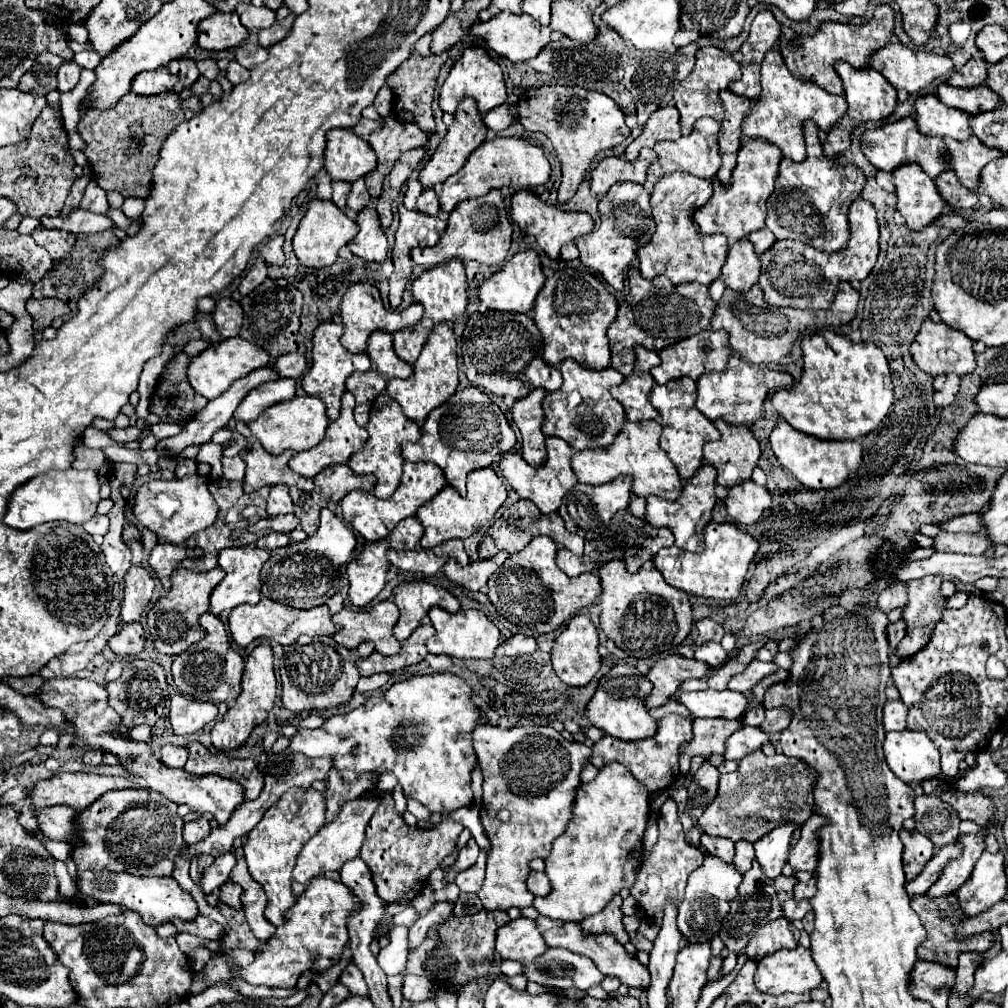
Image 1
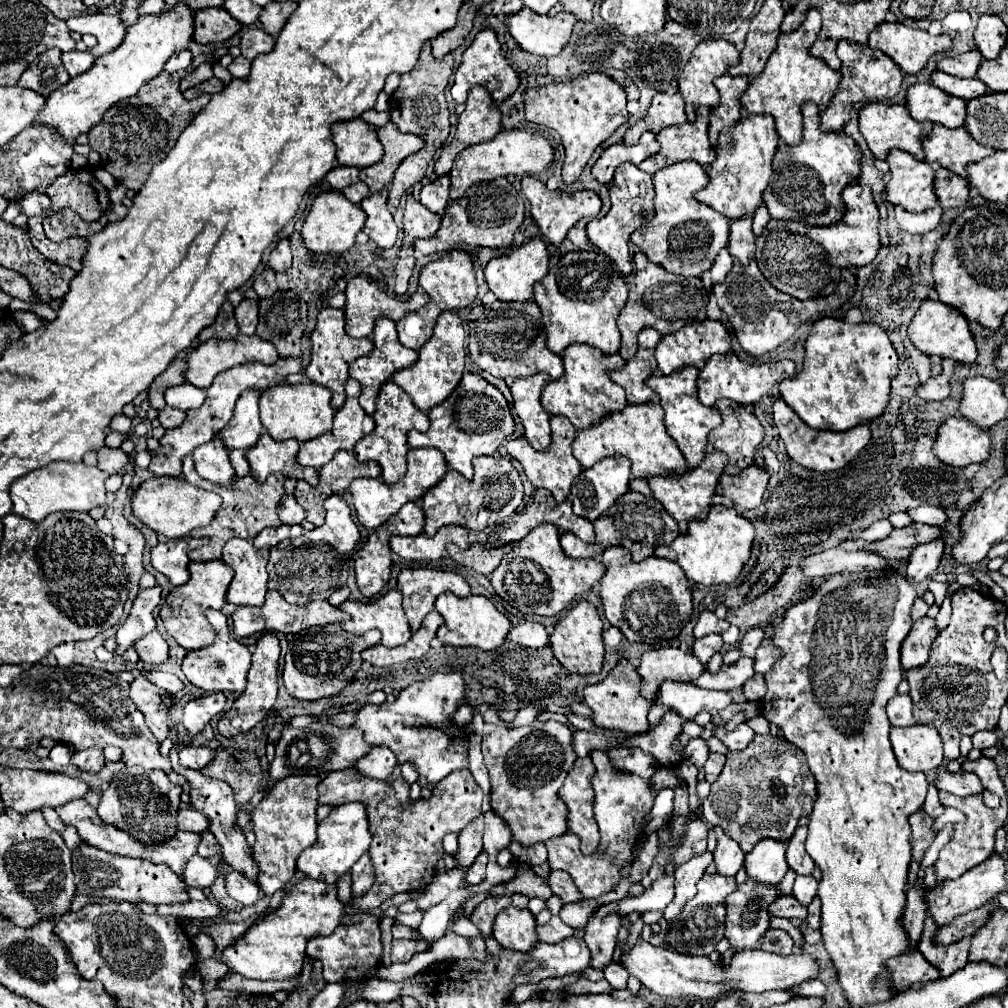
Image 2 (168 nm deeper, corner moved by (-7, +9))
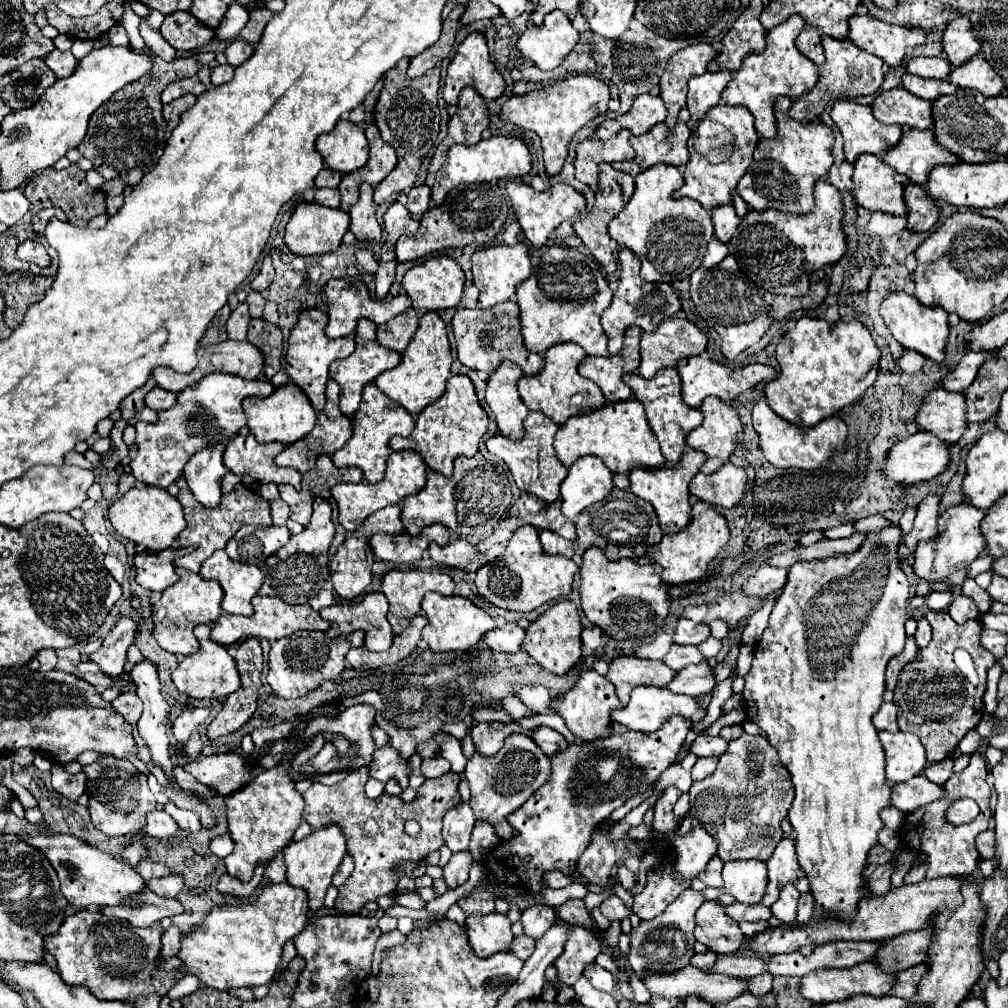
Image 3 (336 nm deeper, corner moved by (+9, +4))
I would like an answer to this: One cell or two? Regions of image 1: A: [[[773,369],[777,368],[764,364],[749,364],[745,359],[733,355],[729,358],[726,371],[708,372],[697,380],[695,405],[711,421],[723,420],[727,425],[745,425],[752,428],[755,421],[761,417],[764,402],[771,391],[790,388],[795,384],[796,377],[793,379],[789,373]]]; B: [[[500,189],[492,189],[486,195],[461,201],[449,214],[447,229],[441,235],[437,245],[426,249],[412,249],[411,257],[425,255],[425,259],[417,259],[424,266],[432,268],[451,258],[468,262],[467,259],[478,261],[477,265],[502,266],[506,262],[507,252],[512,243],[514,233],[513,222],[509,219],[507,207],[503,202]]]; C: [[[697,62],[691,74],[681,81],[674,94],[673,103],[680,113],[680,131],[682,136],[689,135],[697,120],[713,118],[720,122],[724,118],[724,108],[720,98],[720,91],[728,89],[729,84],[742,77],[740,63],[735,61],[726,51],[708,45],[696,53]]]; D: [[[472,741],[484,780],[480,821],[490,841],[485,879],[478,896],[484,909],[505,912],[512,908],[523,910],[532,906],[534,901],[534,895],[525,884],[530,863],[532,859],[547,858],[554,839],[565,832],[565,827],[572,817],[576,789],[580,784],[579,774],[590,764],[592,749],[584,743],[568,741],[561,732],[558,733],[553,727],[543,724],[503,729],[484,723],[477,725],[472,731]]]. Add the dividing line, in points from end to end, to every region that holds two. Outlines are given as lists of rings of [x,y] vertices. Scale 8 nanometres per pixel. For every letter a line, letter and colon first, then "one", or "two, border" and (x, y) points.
A: one
B: one
C: one
D: one

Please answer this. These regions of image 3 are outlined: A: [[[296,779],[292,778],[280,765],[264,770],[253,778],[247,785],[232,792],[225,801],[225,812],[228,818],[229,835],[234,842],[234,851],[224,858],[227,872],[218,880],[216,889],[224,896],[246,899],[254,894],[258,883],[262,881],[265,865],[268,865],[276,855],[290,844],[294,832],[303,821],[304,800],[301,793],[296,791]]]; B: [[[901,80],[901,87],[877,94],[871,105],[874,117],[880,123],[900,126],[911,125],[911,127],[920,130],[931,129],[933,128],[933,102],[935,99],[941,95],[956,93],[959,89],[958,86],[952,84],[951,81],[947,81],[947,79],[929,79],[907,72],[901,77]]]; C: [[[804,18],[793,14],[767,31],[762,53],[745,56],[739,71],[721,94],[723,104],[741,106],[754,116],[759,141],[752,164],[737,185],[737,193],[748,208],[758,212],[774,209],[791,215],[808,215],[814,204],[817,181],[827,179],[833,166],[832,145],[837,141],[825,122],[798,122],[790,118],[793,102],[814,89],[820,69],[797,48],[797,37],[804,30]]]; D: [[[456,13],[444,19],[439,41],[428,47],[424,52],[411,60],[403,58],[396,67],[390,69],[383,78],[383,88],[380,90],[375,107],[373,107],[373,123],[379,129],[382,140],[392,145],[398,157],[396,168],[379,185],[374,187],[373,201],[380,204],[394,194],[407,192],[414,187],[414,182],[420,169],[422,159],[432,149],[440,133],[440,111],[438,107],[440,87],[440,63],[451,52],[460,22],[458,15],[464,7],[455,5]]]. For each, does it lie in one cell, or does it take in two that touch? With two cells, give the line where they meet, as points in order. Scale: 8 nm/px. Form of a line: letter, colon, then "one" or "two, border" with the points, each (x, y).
A: two, border (264, 866), (262, 864), (258, 865), (246, 882), (227, 872)
B: two, border (901, 87), (918, 97), (932, 102)
C: two, border (792, 102), (784, 95), (775, 101), (773, 114), (776, 134), (772, 138), (759, 138)
D: two, border (410, 60), (406, 73), (411, 78), (417, 77), (430, 68), (439, 65)

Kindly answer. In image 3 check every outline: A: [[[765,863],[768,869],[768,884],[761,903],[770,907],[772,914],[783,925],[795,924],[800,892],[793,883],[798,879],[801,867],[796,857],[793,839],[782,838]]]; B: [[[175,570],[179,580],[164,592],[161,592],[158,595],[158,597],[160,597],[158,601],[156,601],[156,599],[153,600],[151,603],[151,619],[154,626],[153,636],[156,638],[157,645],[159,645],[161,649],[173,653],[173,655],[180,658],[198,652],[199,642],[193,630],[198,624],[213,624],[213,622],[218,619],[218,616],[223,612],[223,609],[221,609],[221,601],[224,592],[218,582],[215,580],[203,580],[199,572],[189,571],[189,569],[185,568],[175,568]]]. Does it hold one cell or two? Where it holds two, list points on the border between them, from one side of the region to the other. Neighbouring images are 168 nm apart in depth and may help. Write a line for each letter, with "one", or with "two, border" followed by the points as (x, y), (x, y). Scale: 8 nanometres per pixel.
A: two, border (792, 884), (787, 883), (769, 906)
B: one

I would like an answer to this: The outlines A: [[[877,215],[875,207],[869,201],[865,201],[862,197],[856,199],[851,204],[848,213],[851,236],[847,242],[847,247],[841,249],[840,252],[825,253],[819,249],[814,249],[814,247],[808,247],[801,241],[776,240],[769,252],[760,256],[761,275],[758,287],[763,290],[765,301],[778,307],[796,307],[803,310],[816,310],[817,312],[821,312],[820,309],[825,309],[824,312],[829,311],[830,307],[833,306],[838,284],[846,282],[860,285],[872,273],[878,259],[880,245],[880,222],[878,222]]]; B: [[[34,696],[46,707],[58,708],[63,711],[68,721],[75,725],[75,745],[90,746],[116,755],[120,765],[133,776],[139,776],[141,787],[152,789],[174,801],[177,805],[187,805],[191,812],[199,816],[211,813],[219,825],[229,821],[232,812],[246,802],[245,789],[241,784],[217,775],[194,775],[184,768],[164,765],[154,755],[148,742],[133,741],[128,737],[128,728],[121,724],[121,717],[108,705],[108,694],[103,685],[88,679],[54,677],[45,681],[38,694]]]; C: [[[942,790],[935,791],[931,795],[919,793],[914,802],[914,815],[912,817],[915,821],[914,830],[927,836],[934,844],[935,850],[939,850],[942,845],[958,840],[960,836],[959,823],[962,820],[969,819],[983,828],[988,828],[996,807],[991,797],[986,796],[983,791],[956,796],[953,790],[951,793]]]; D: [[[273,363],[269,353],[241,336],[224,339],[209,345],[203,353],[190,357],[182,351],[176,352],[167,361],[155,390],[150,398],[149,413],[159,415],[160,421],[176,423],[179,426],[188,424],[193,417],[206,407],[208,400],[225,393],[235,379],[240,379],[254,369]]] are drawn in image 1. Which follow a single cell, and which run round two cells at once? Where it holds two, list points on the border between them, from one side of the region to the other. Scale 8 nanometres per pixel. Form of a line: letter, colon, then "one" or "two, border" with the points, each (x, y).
A: one
B: one
C: two, border (939, 791), (939, 795), (950, 804), (961, 820)
D: two, border (190, 358), (186, 368), (187, 380), (199, 393), (208, 399)

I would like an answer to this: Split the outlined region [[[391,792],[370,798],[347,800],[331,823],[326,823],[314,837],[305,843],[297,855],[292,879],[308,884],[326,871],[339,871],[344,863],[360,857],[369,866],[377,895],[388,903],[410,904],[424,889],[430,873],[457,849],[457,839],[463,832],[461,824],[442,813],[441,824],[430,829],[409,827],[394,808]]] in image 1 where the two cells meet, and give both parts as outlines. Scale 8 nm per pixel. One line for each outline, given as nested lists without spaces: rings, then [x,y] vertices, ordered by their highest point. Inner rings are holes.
[[[383,793],[383,804],[369,820],[359,857],[369,866],[377,895],[382,901],[410,904],[426,887],[425,882],[430,873],[440,867],[445,857],[457,849],[457,839],[463,832],[463,827],[452,821],[448,817],[448,812],[442,813],[441,824],[436,827],[432,826],[430,829],[409,827],[403,821],[403,817],[395,811],[391,794]]]
[[[381,794],[370,798],[347,800],[335,819],[331,823],[326,823],[301,848],[293,867],[292,879],[301,884],[308,884],[315,877],[323,876],[326,871],[340,872],[344,863],[358,857],[362,844],[364,844],[367,824],[383,802],[384,798]]]

